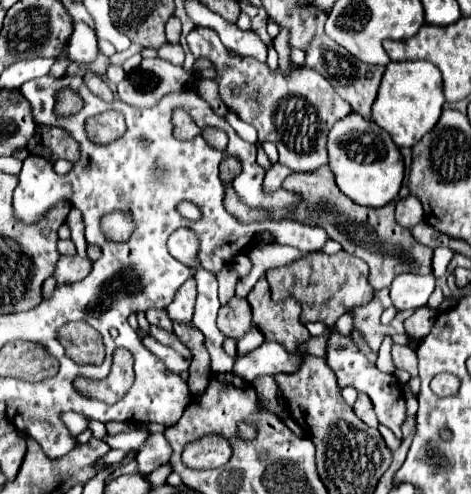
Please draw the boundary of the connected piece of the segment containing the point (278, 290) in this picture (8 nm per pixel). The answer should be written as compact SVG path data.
M340 250L334 256L328 256L324 252L308 252L306 256L294 260L288 266L270 268L266 272L266 278L268 278L274 302L286 300L286 298L294 298L300 302L302 324L320 320L332 326L352 306L370 302L374 294L374 290L368 286L368 266L360 258L344 254L344 250Z

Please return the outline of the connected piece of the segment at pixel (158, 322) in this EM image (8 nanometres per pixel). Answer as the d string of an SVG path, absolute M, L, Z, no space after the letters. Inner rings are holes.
M150 308L150 310L146 312L146 320L148 320L150 324L154 324L154 326L160 326L160 328L172 332L172 322L170 322L166 310L154 310L154 308Z

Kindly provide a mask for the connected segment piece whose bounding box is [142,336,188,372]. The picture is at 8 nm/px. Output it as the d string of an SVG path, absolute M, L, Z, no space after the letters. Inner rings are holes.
M152 336L144 338L142 342L144 342L144 346L146 346L154 356L158 356L158 358L166 364L168 370L172 370L172 372L182 372L182 370L188 368L188 360L186 360L186 358L182 358L182 356L180 356L178 352L174 352L172 348L156 342Z

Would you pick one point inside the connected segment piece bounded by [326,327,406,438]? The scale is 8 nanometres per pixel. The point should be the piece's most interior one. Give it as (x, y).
(352, 369)

